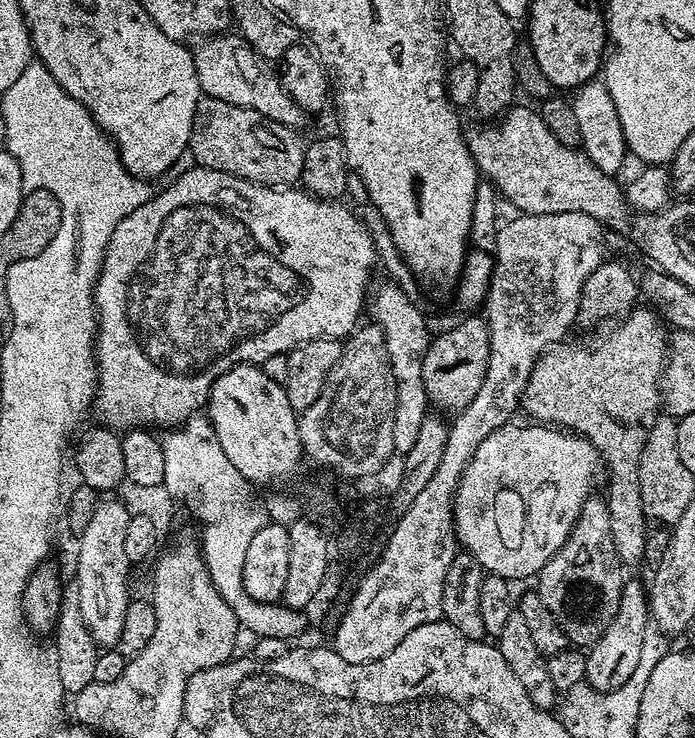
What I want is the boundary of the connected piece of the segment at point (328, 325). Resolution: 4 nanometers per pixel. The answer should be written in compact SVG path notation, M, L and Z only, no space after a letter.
M192 166L169 188L155 193L134 214L122 218L114 230L104 252L104 264L96 280L96 398L94 412L101 416L103 423L112 430L172 430L183 425L185 420L197 415L207 405L214 382L239 364L263 365L266 358L282 356L311 340L344 338L361 323L360 312L365 311L369 295L368 279L376 264L376 244L368 228L344 205L344 202L322 200L307 190L295 192L295 187L268 188L213 168Z

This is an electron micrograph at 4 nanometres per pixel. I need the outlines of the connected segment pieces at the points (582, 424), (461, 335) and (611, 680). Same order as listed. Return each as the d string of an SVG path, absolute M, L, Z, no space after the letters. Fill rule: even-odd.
M648 306L633 308L627 316L609 323L605 328L608 329L589 344L568 338L546 349L530 374L530 382L526 382L522 408L532 415L533 421L544 426L556 425L585 436L600 451L606 467L606 484L608 480L606 499L610 510L610 534L614 534L614 550L621 565L643 565L650 520L644 515L638 466L642 462L642 446L646 446L646 438L650 438L654 422L662 415L660 381L664 374L670 336L667 331L664 333L665 321Z
M473 314L459 322L453 323L452 328L441 336L431 337L422 368L422 382L426 386L429 405L444 414L461 412L470 406L470 402L474 402L474 394L478 394L482 387L486 366L490 362L487 319L483 315Z
M629 579L622 590L622 598L618 598L618 614L606 626L606 634L598 638L596 644L587 649L586 674L587 684L594 691L612 691L625 685L630 674L637 668L638 658L641 657L641 645L650 628L650 596L638 581Z

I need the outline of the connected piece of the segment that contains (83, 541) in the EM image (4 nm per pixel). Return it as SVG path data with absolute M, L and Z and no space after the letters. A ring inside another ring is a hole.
M104 498L94 507L94 516L79 533L80 549L76 552L76 580L78 602L82 606L82 618L101 649L112 650L122 638L122 621L126 618L128 593L128 571L126 558L126 526L133 513L120 500Z

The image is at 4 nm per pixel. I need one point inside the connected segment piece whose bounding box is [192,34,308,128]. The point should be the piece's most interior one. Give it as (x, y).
(228, 68)

